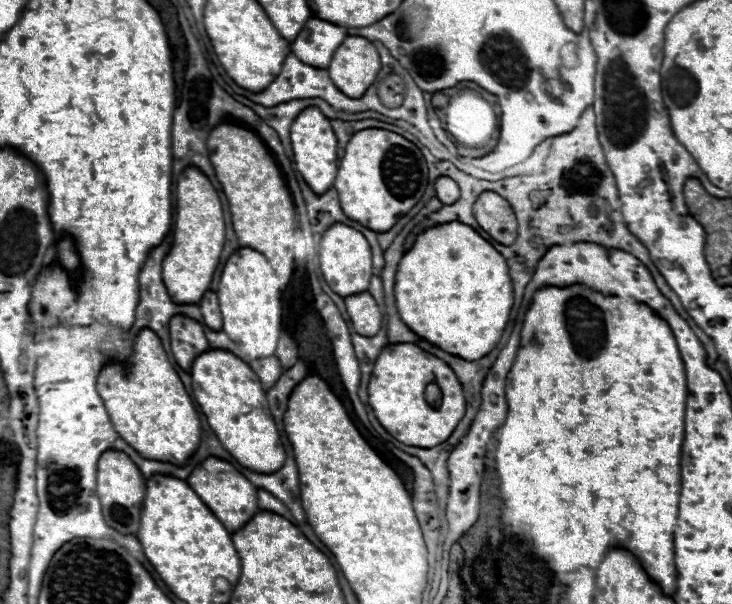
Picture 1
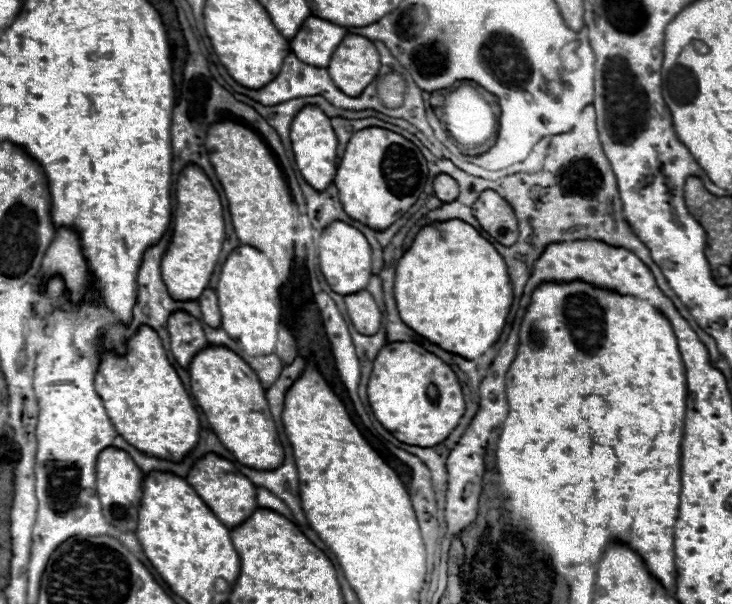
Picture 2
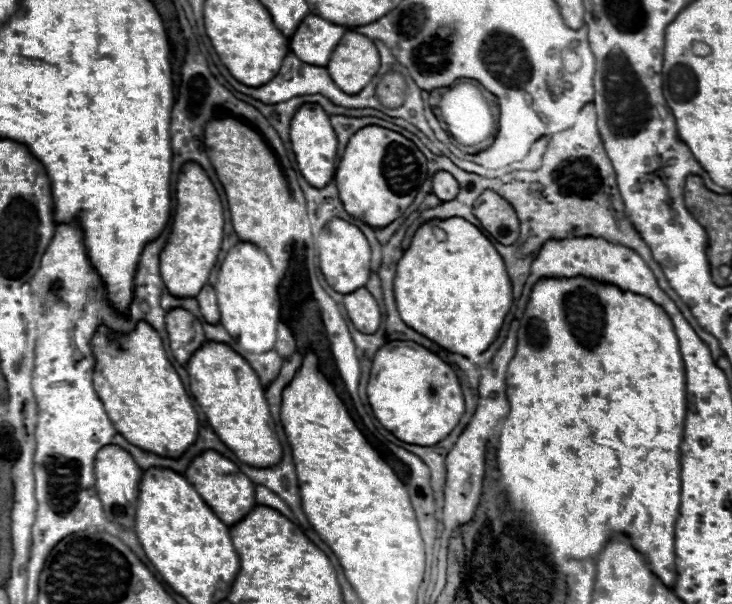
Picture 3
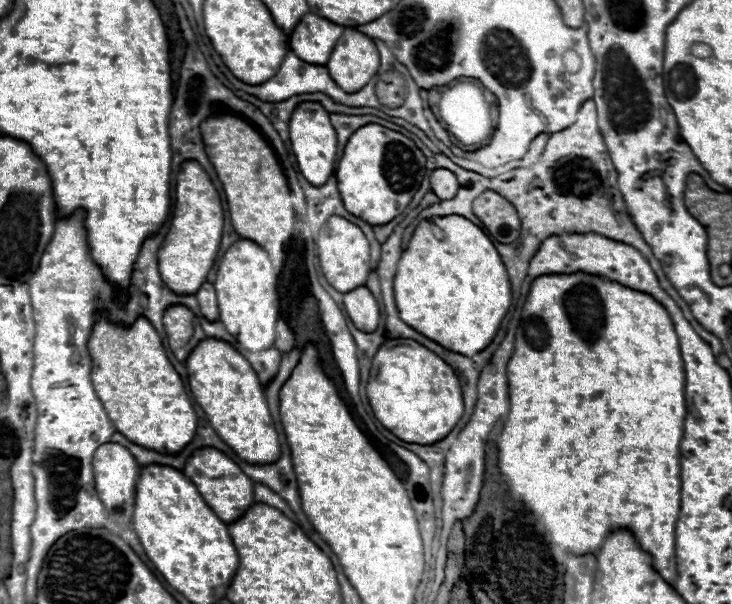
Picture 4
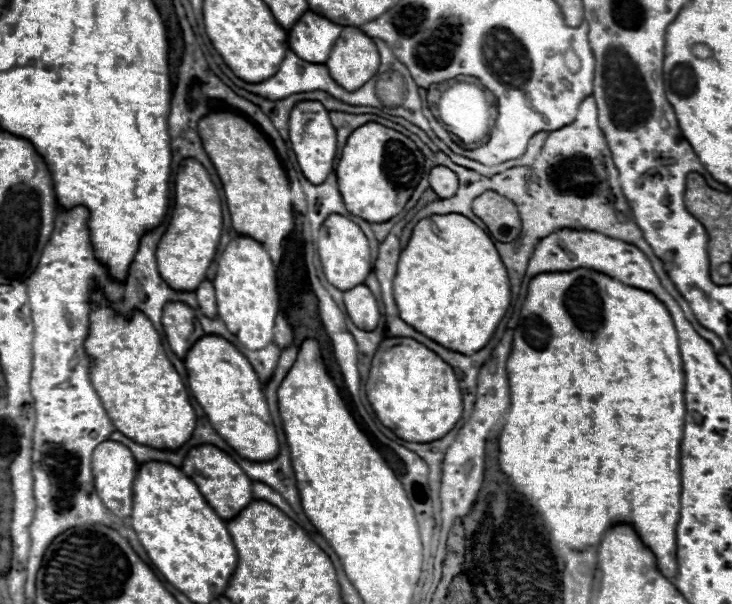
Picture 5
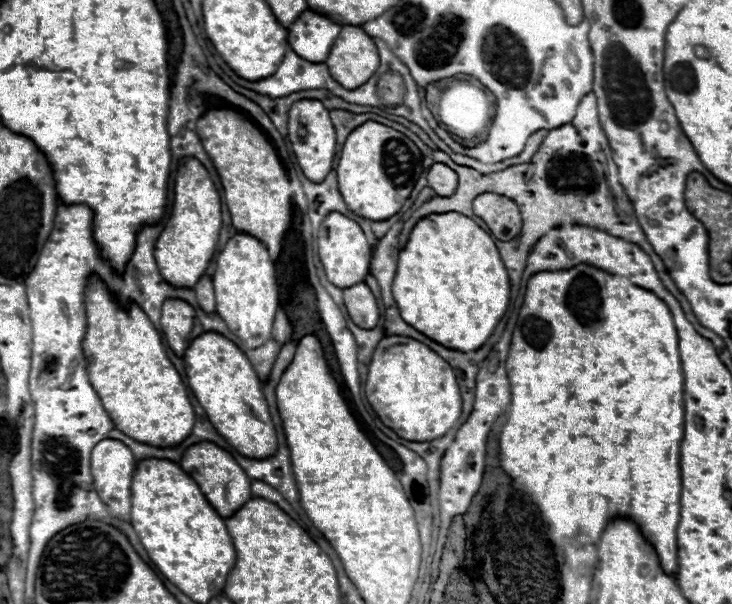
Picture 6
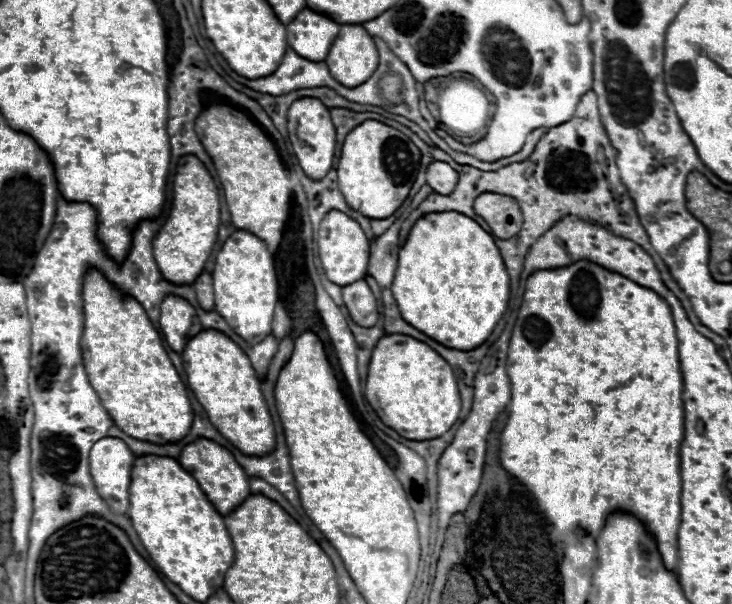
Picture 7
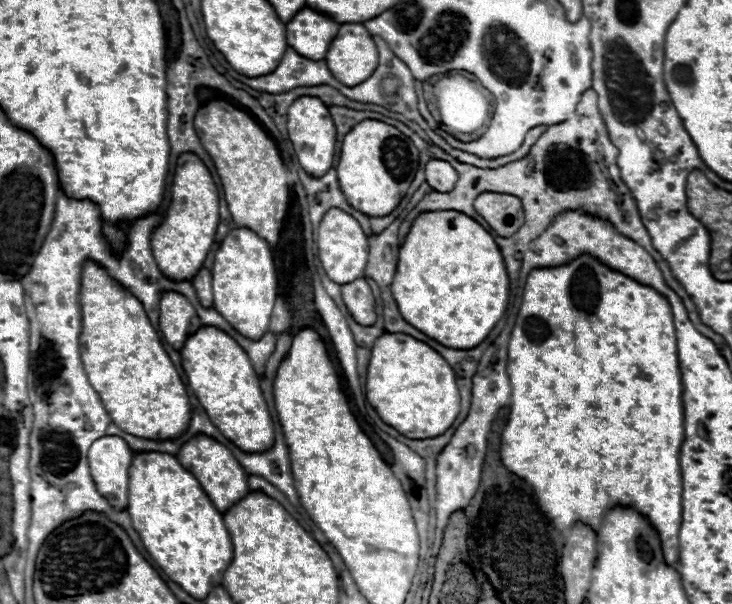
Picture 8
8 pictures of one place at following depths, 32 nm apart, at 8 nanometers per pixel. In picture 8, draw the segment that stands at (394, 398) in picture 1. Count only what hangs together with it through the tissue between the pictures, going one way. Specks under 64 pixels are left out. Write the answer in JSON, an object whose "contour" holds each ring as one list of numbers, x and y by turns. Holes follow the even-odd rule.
{"contour":[[384,334,376,340,368,362,366,400,382,422,412,440,444,434,460,412,460,394,450,364,428,344,404,334]]}

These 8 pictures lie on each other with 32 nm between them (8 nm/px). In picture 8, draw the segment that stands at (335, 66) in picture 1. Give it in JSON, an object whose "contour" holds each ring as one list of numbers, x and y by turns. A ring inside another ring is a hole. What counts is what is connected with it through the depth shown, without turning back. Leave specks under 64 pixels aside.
{"contour":[[340,24,336,40,328,48,326,64,344,86,356,86,378,66,378,50,362,24]]}

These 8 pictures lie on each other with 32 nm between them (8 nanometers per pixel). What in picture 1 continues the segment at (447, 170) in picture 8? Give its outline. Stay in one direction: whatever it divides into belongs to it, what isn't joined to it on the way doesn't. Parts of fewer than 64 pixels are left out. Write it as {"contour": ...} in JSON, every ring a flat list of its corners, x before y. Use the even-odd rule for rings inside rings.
{"contour":[[442,176,436,180,434,184,434,190,436,190,436,198,442,202,442,204,454,204,458,198,460,198,460,188,458,184,448,178,448,176]]}

